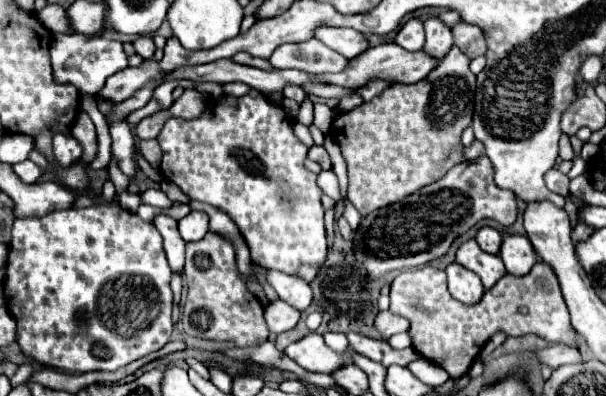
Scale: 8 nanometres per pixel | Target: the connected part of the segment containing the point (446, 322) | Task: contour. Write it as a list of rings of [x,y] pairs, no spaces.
[[[536,262],[532,272],[526,276],[506,274],[500,278],[498,284],[492,290],[486,290],[484,298],[474,306],[454,300],[446,288],[446,272],[434,266],[406,270],[396,276],[392,282],[390,300],[390,310],[410,320],[408,334],[412,336],[414,348],[430,362],[442,366],[450,378],[464,376],[480,348],[498,330],[504,330],[508,336],[536,334],[546,342],[564,344],[578,350],[584,346],[582,336],[570,326],[568,308],[554,272],[540,262]]]

